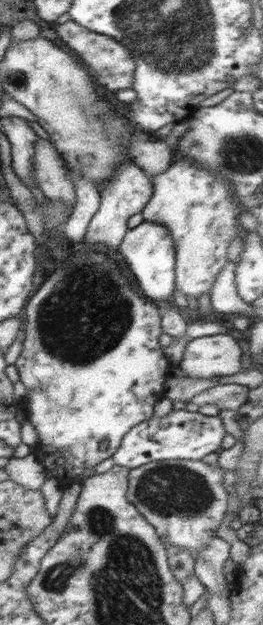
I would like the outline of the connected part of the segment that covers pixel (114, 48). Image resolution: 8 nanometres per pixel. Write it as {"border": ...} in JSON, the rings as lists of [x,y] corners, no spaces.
{"border":[[[71,20],[57,26],[56,33],[90,67],[90,71],[94,73],[94,76],[92,76],[94,83],[97,81],[96,85],[100,84],[113,92],[118,89],[132,89],[132,85],[134,85],[134,71],[136,71],[138,63],[136,63],[134,57],[130,57],[132,53],[124,45],[120,45],[118,41],[114,41],[114,38],[110,36],[89,31],[86,27]]]}

